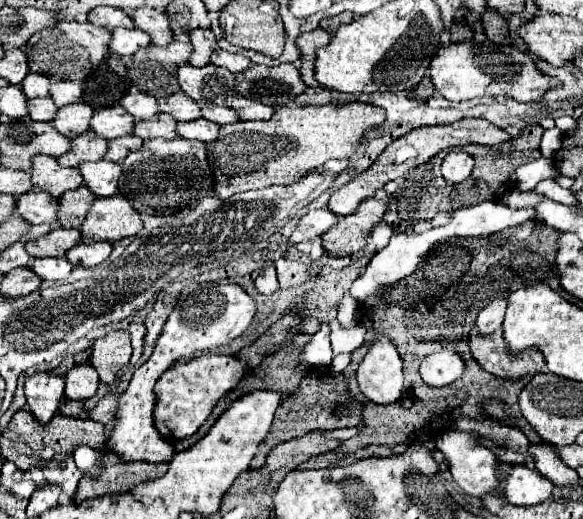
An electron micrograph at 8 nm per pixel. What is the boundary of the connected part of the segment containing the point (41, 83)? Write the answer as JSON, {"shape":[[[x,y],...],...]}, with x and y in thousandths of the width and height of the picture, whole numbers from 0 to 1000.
{"shape":[[[48,141],[45,152],[38,156],[38,175],[41,175],[41,183],[48,191],[82,187],[82,179],[86,179],[86,152],[72,148],[65,141]]]}

